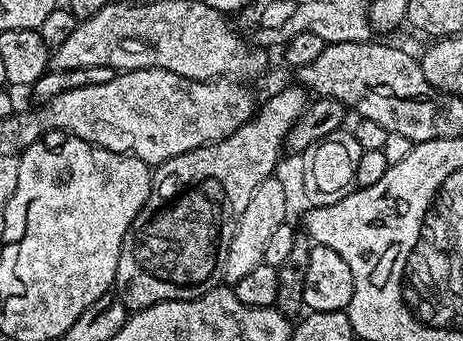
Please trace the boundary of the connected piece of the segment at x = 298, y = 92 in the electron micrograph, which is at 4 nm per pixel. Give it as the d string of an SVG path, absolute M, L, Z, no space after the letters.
M291 84L278 90L265 105L263 102L253 117L238 127L238 131L234 131L234 135L215 141L213 145L186 151L155 166L152 190L142 211L138 211L136 216L139 223L126 231L118 255L114 293L125 309L144 309L159 301L189 301L201 297L217 284L224 272L226 238L235 226L236 218L242 215L242 211L246 211L246 203L250 203L250 195L254 195L258 186L277 172L280 148L285 148L289 131L310 104L309 94L299 84Z

